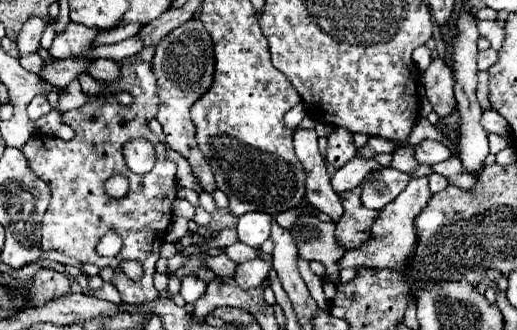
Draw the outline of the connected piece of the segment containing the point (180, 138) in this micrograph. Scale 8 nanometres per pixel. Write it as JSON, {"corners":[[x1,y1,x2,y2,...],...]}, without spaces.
{"corners":[[189,19,185,25,173,29,157,45,153,57,153,73,159,89,157,121,163,127,165,139,171,145,171,149,181,153,191,163,195,175,199,177,199,183,203,185,203,191,211,193,215,189,215,179,205,157,199,153,199,147,195,143,195,127,189,117,189,107,209,89,213,81,213,43,199,19]]}

